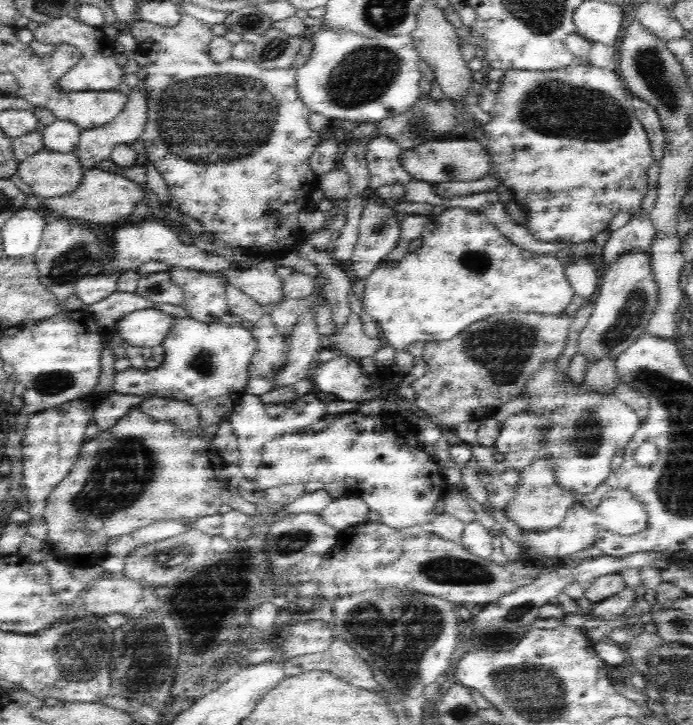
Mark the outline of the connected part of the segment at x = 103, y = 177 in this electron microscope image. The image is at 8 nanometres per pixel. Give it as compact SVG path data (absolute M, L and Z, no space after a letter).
M90 168L84 173L84 180L75 192L44 200L44 206L50 212L58 214L60 219L68 218L68 220L78 220L78 222L89 220L93 224L118 224L122 218L129 218L130 214L136 210L136 206L146 200L147 194L144 190L146 186L132 182L118 173L96 168Z

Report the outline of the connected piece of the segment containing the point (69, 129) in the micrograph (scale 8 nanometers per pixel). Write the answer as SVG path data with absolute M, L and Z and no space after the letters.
M57 119L42 132L45 149L58 153L73 153L80 145L82 132L72 122Z

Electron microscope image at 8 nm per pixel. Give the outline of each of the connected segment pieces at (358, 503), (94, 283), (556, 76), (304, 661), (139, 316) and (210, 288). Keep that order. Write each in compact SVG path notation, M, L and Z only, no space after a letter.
M353 491L330 502L320 513L320 517L336 528L340 534L344 534L352 525L368 521L370 510L368 503Z
M112 271L81 277L76 282L75 294L84 304L91 305L100 302L117 291L120 276L120 272Z
M590 63L568 65L543 71L508 69L503 72L499 83L495 104L488 113L488 122L482 131L484 146L491 159L492 173L499 183L510 189L514 202L524 210L525 227L536 240L549 243L587 243L593 241L594 236L598 236L600 232L607 230L610 220L616 214L628 212L628 214L634 215L640 210L640 204L642 199L646 197L649 187L646 175L648 165L653 160L652 148L646 130L635 116L635 109L632 108L627 94L628 89L617 70L599 68Z
M336 636L330 648L322 653L290 657L286 661L287 675L294 677L311 671L330 672L352 686L381 692L363 658L344 639Z
M161 309L135 310L125 314L118 322L118 333L123 338L123 346L154 348L161 345L172 332L176 316Z
M174 267L168 271L184 292L182 306L194 320L215 322L218 316L229 312L226 304L226 278L219 273Z

